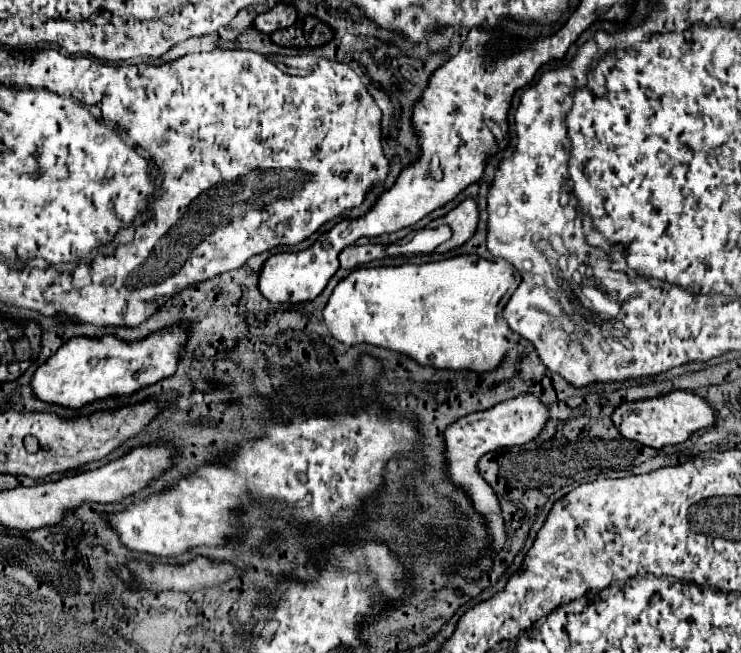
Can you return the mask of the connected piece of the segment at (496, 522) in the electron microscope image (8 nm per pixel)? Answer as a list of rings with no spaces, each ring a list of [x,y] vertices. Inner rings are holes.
[[[519,394],[513,400],[505,400],[505,402],[493,406],[489,410],[473,412],[473,414],[457,420],[455,424],[451,424],[445,430],[445,444],[447,444],[445,456],[447,456],[447,462],[449,462],[449,476],[455,484],[459,484],[469,494],[473,506],[487,518],[489,536],[493,540],[491,552],[483,554],[479,558],[479,562],[475,562],[473,568],[459,570],[461,576],[479,578],[481,574],[485,574],[491,568],[491,562],[497,554],[497,548],[503,548],[503,544],[505,544],[505,528],[503,528],[499,500],[497,500],[495,492],[491,490],[491,486],[477,472],[479,458],[487,452],[491,452],[491,450],[501,448],[501,446],[515,446],[515,444],[531,442],[535,436],[539,436],[539,432],[543,432],[547,422],[549,422],[549,406],[545,406],[535,394]]]

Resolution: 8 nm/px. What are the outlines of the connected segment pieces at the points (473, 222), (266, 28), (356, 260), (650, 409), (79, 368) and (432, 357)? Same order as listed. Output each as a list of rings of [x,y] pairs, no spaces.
[[[467,198],[459,206],[455,206],[449,214],[445,214],[443,218],[429,222],[427,228],[431,228],[431,230],[435,230],[439,226],[451,228],[451,238],[447,242],[443,242],[441,246],[437,246],[437,252],[443,254],[443,252],[449,252],[449,250],[465,244],[473,236],[473,232],[477,228],[477,220],[479,220],[477,204],[473,198]]]
[[[277,4],[275,8],[271,8],[269,12],[265,14],[259,14],[255,18],[255,26],[261,30],[261,32],[277,32],[277,30],[283,30],[283,28],[289,28],[295,24],[295,20],[299,18],[299,12],[293,8],[293,6],[287,6],[287,4]]]
[[[349,246],[345,248],[341,254],[339,254],[339,260],[341,260],[341,268],[357,268],[361,264],[367,264],[367,258],[373,256],[373,248],[367,248],[367,246]]]
[[[675,390],[667,396],[659,396],[653,400],[639,400],[639,402],[629,402],[621,404],[615,414],[613,414],[615,426],[619,426],[619,432],[627,440],[635,440],[643,446],[649,448],[663,448],[663,446],[675,446],[691,438],[691,434],[713,428],[717,424],[717,412],[715,408],[699,394],[685,392],[685,390]]]
[[[179,324],[179,328],[165,328],[129,344],[115,336],[103,336],[99,340],[71,338],[35,370],[31,388],[41,402],[73,410],[79,410],[101,398],[131,396],[133,392],[175,374],[185,338],[187,324]]]
[[[461,254],[427,264],[403,264],[381,268],[357,268],[345,276],[333,290],[327,308],[323,310],[325,324],[333,338],[343,344],[375,344],[387,350],[407,354],[421,366],[469,368],[475,372],[495,370],[507,352],[507,338],[501,328],[493,328],[501,296],[511,288],[515,268],[505,260],[485,260],[477,254]]]

